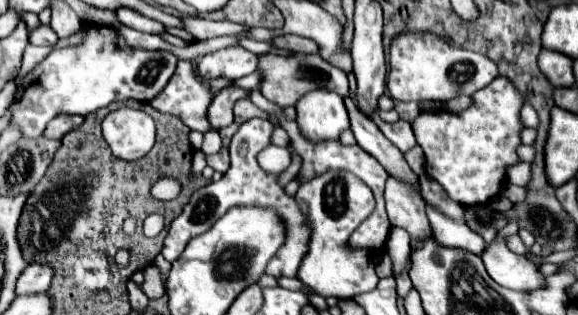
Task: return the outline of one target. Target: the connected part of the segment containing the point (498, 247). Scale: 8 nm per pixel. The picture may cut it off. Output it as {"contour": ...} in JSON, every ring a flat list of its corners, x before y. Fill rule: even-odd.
{"contour":[[511,220,497,238,483,252,483,264,487,274,501,286,511,290,535,290,545,286,545,276,539,270,539,264,531,262,525,256,517,256,505,246,505,236,511,236,519,230,517,222]]}

